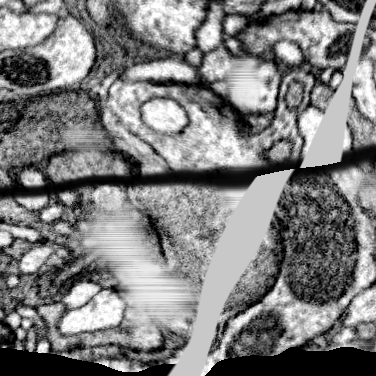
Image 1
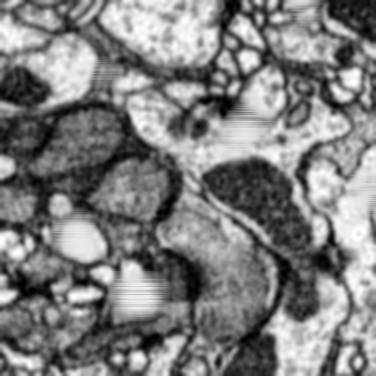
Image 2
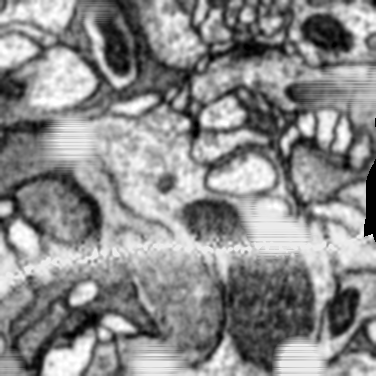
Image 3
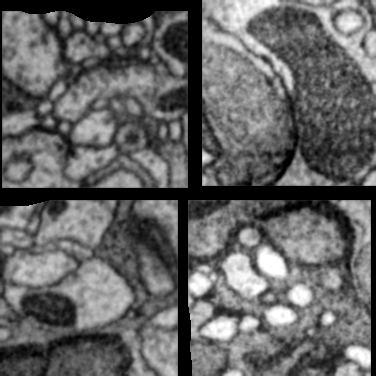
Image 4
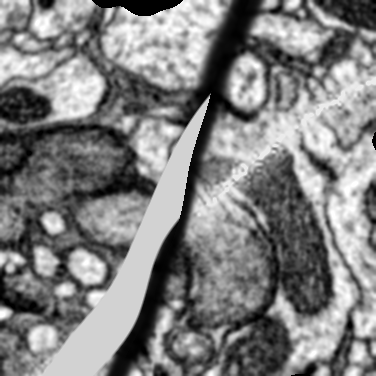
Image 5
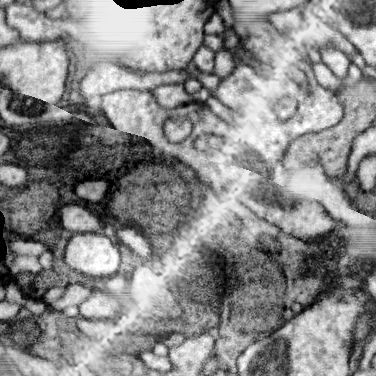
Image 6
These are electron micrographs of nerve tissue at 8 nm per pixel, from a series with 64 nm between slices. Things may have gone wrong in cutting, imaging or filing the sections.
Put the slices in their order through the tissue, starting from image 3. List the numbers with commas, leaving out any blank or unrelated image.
3, 4, 1, 5, 2, 6

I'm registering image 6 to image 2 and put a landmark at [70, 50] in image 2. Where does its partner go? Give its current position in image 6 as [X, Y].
[49, 51]

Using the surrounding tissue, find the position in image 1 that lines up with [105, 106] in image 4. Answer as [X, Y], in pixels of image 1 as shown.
[265, 63]

